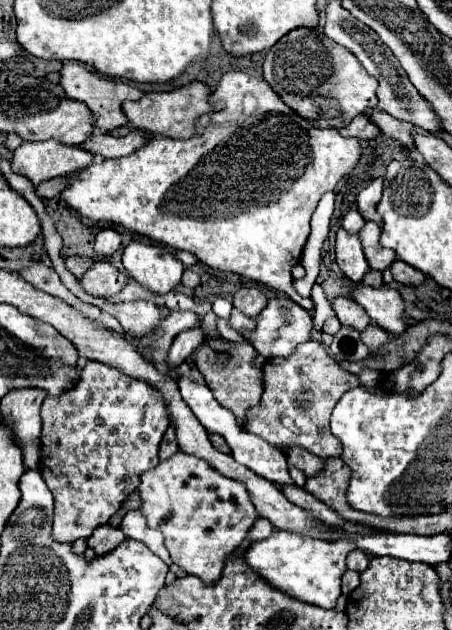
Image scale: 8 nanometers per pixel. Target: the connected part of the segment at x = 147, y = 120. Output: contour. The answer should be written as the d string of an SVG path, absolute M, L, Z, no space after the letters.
M193 81L193 83L173 89L173 91L147 93L139 101L125 101L123 111L133 127L143 129L151 135L163 135L163 137L171 137L171 139L189 139L197 133L195 123L201 115L221 111L221 107L223 107L221 103L209 103L209 95L211 95L211 89L205 83Z

